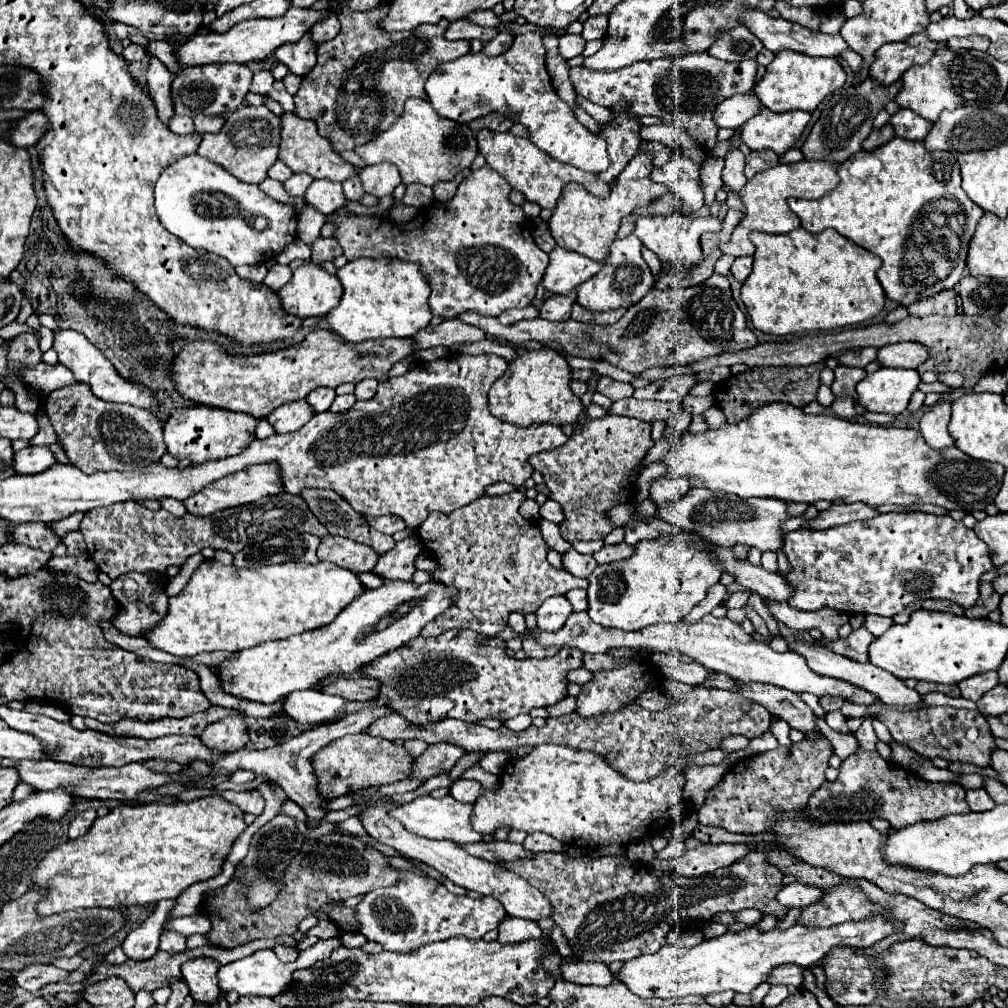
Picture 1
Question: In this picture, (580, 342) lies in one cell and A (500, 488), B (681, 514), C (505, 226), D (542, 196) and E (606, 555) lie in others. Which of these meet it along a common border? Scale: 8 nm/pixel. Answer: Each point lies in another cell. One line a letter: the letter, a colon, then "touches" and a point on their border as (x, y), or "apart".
A: apart
B: apart
C: touches (477, 312)
D: apart
E: apart

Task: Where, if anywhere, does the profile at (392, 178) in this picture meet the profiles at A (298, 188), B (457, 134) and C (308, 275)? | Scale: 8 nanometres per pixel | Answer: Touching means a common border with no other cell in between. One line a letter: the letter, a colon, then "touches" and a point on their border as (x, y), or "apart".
A: apart
B: touches (392, 164)
C: apart

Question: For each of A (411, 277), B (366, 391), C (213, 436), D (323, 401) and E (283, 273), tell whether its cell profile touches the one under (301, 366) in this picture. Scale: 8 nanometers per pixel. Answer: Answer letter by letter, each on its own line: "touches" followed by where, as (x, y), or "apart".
A: touches (364, 340)
B: touches (367, 378)
C: touches (229, 410)
D: touches (319, 387)
E: apart

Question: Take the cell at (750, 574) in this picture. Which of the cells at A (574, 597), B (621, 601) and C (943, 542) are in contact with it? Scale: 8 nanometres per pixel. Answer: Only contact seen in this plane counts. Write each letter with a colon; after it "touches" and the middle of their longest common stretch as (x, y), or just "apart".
A: apart
B: touches (719, 559)
C: touches (791, 585)

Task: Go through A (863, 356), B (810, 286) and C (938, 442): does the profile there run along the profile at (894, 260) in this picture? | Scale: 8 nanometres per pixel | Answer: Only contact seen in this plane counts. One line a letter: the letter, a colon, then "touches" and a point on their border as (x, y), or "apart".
A: apart
B: touches (856, 244)
C: apart

